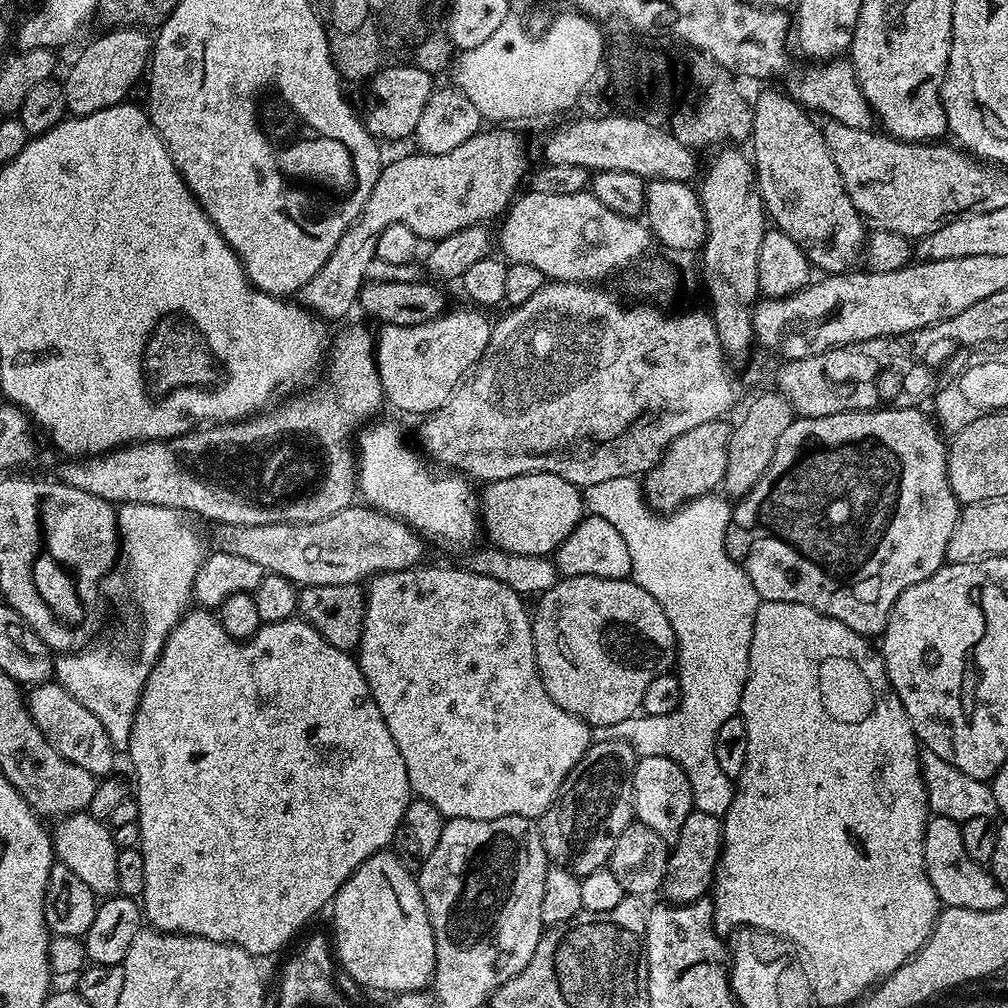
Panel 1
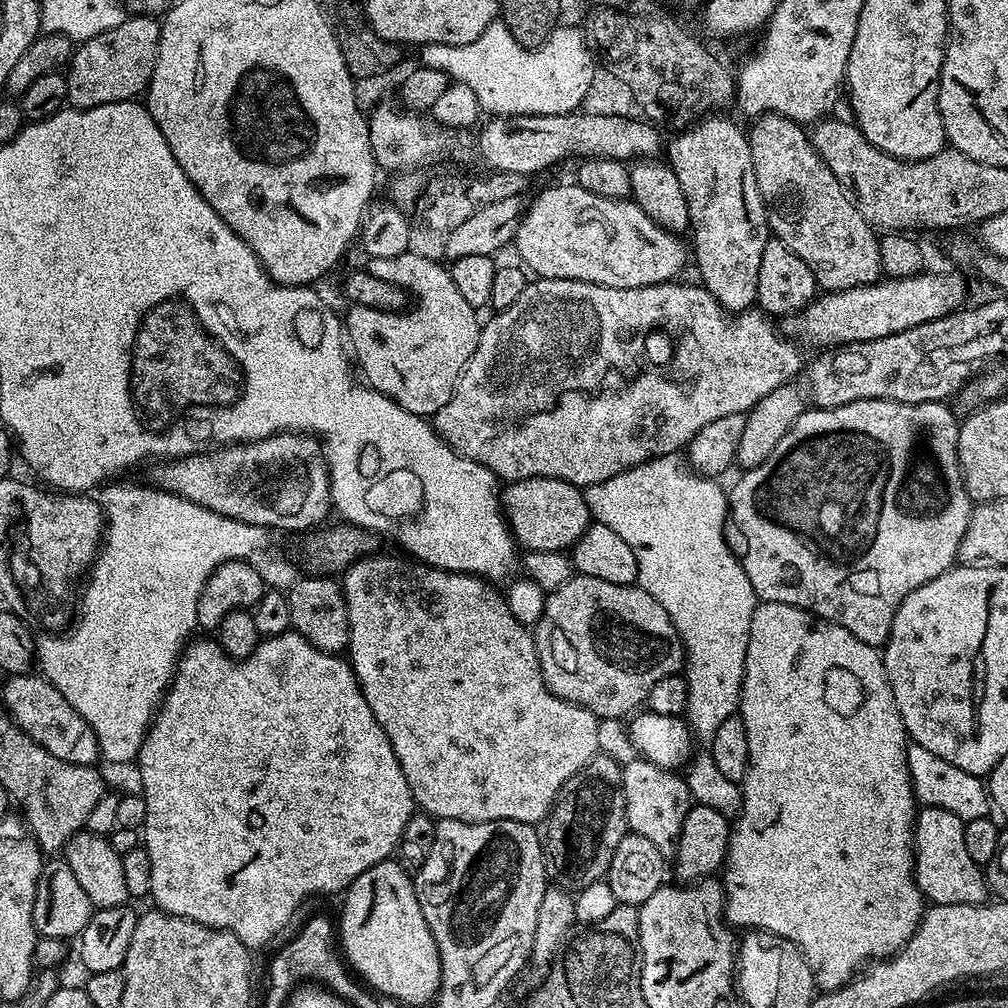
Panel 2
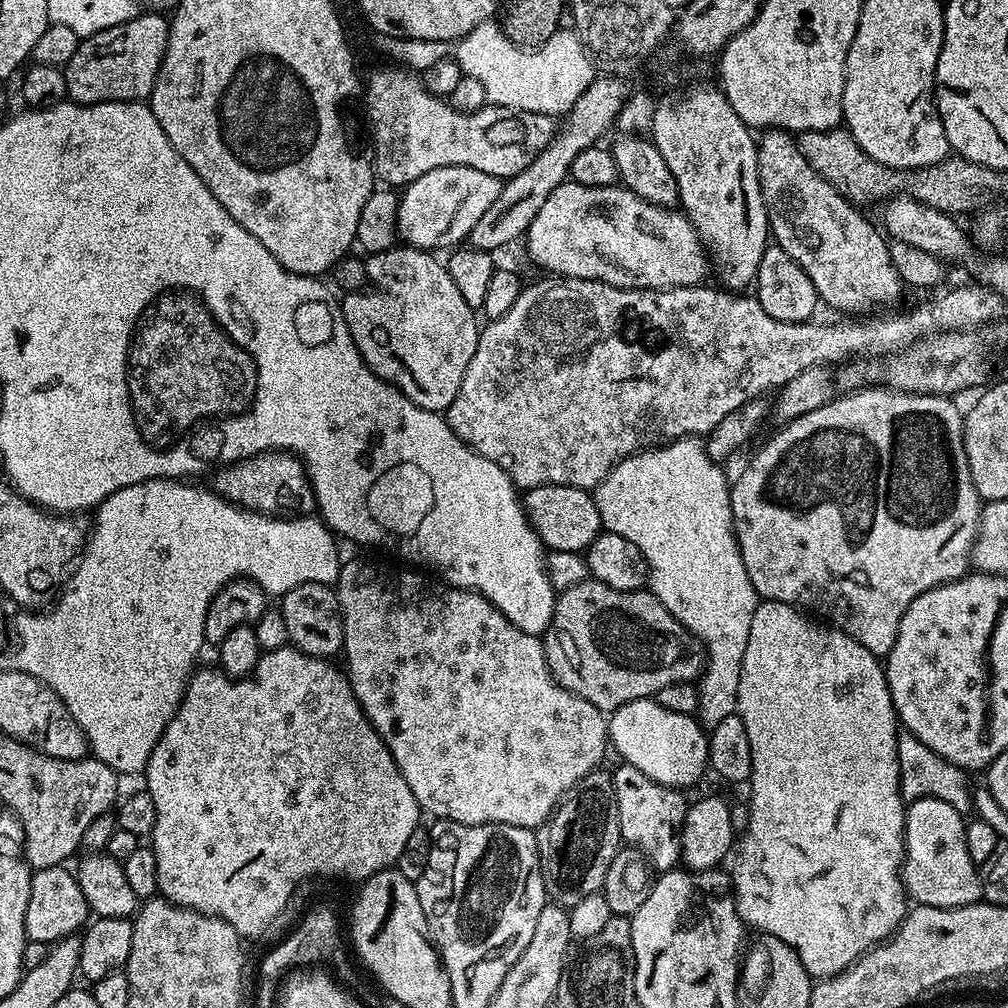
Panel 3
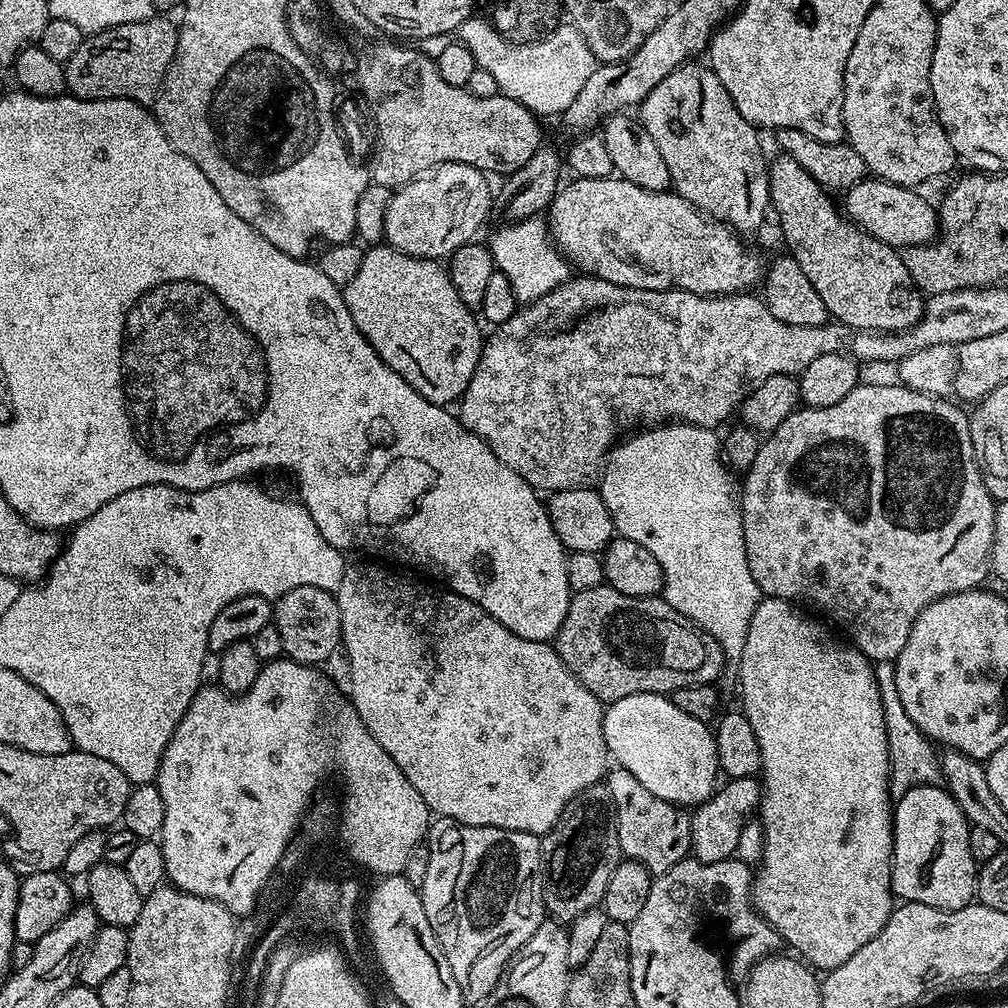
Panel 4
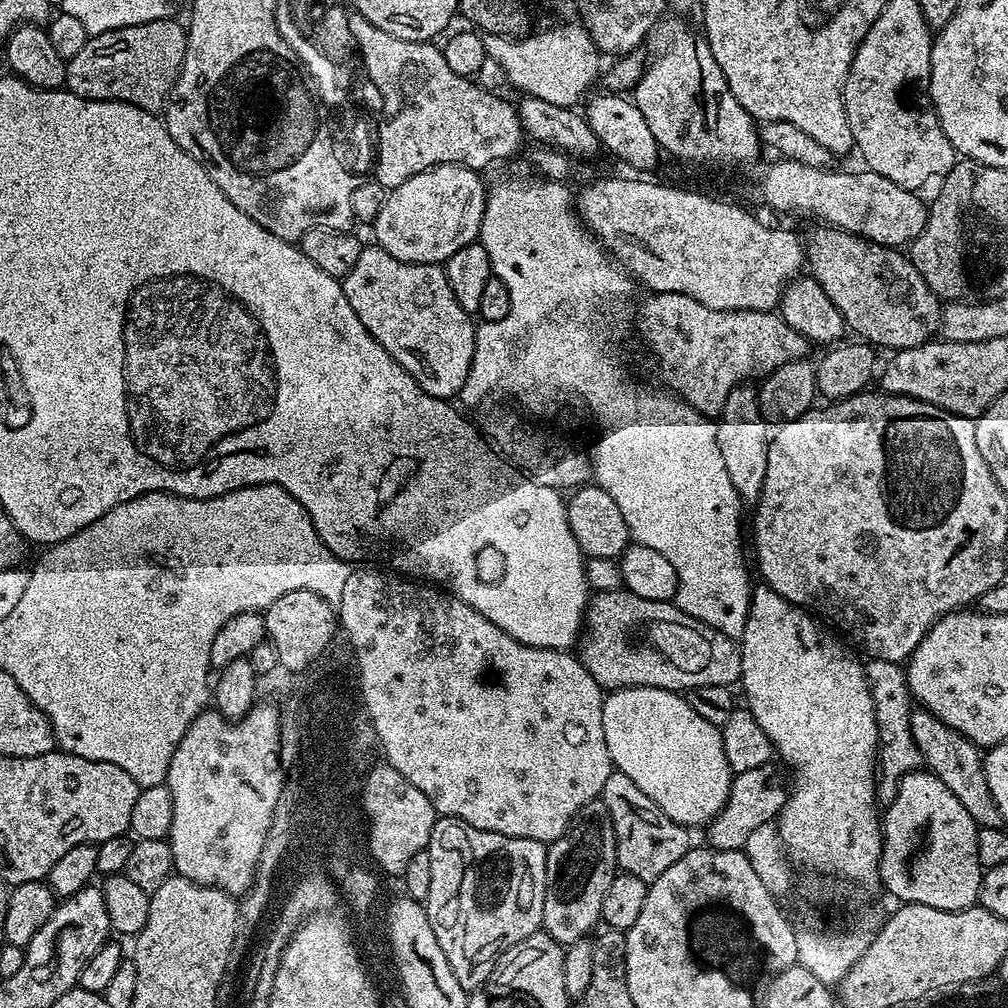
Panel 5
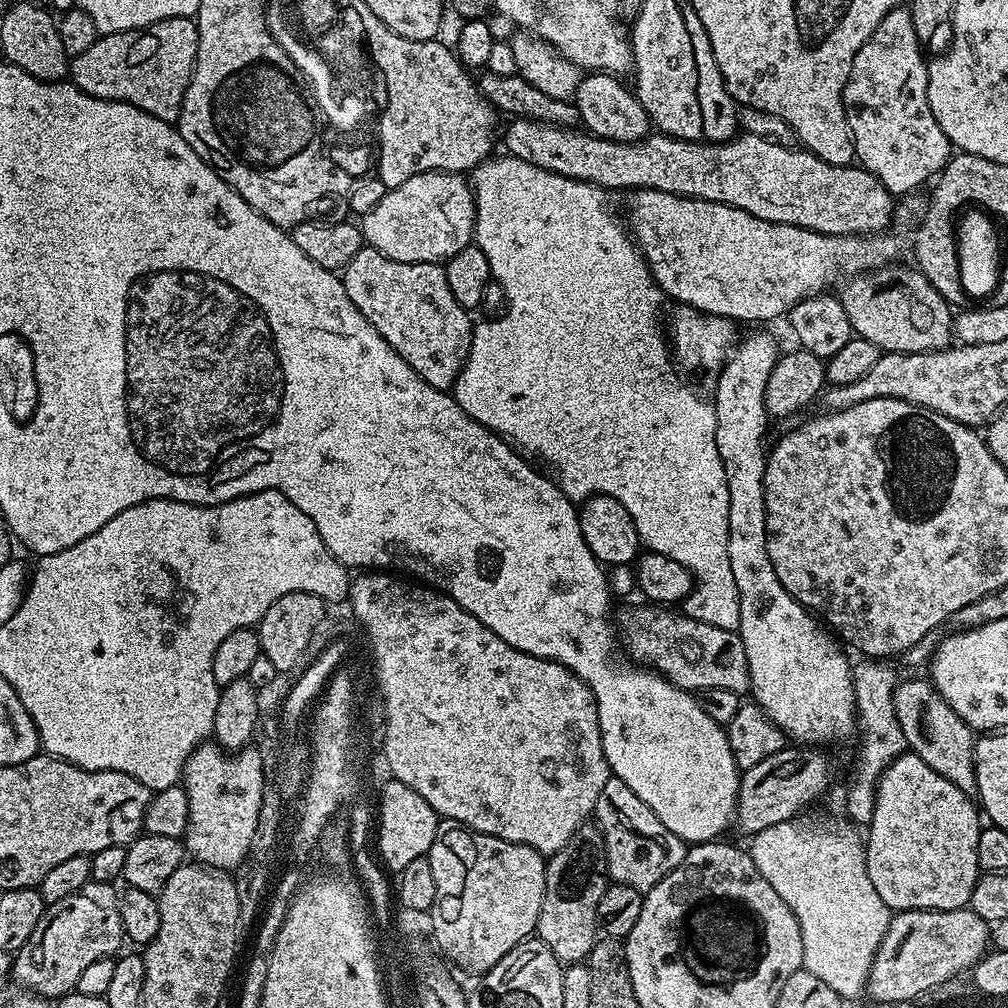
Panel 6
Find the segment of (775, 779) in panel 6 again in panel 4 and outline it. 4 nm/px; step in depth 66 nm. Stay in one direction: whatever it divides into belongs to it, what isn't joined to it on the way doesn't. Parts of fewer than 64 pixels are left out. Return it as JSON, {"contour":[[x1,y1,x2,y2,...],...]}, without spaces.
{"contour":[[756,776,725,779,712,793,711,798,699,805,693,811,696,813,690,816,691,855,702,862,722,862,729,859,738,846,738,838,745,821,759,809,761,795,762,784]]}

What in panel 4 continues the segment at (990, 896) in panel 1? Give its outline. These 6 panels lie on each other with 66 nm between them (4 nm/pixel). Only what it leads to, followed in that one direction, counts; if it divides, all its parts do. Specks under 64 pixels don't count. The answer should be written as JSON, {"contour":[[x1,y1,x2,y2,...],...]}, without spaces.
{"contour":[[927,784,926,786,914,786,914,790,906,790,906,794,902,794,900,800,895,801,894,811,892,814,892,890,893,893,901,901,910,904,925,904,926,906,934,906,949,912,950,910,958,910,965,908,967,904,976,900,976,873,978,865,976,859,970,854,970,834,968,833,970,825,968,819,962,814,962,810,958,806,958,802,954,802,954,798,944,786,935,784]]}

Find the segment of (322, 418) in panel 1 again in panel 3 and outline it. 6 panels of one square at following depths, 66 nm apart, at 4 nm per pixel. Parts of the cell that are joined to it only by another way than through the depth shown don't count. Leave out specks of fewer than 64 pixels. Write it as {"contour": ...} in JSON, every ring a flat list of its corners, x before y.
{"contour":[[263,452,221,467,215,476,214,490,219,496,224,496,231,504,239,504,241,508,248,508,252,512,290,517,311,513,316,506,312,483,308,480,308,469,300,457,293,456,290,452]]}

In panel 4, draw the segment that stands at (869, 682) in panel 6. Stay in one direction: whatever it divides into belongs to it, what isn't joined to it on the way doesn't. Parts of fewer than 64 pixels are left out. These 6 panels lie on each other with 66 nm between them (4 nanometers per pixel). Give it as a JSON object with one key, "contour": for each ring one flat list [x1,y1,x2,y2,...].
{"contour":[[880,662,875,665,875,669,882,698,882,714,886,722,886,746,890,754,888,793,891,794,893,801,897,801,902,798,902,794,906,794,906,790,914,790,914,786,941,783,940,756,935,752,937,749,933,741,924,736,922,730,918,730,918,726,914,726,910,714,906,714,906,710,902,707,902,698,898,698,895,663]]}

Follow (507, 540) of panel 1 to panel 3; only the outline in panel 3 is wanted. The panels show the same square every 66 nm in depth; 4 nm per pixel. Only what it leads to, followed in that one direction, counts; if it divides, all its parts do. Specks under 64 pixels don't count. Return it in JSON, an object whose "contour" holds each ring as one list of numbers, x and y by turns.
{"contour":[[538,486,523,493,524,512,545,549,583,553,602,531,600,507,591,491,574,486]]}

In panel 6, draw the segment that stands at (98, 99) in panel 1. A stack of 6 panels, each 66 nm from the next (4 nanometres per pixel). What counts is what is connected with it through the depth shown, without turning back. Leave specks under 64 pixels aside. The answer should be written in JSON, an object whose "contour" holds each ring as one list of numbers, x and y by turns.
{"contour":[[175,16,162,22,154,22,145,28,115,32,109,36,101,35,94,46,90,46,90,50,82,50,82,54,71,57,70,80,77,88,94,98,138,106,138,110,146,110,146,114,154,114,154,118,175,125,180,119,180,103,192,77,197,54,198,30,195,19,191,16]]}

